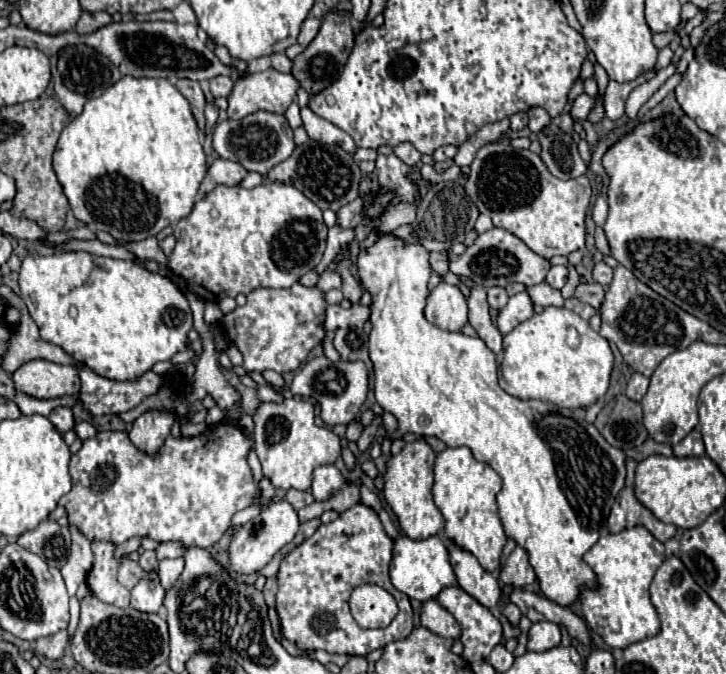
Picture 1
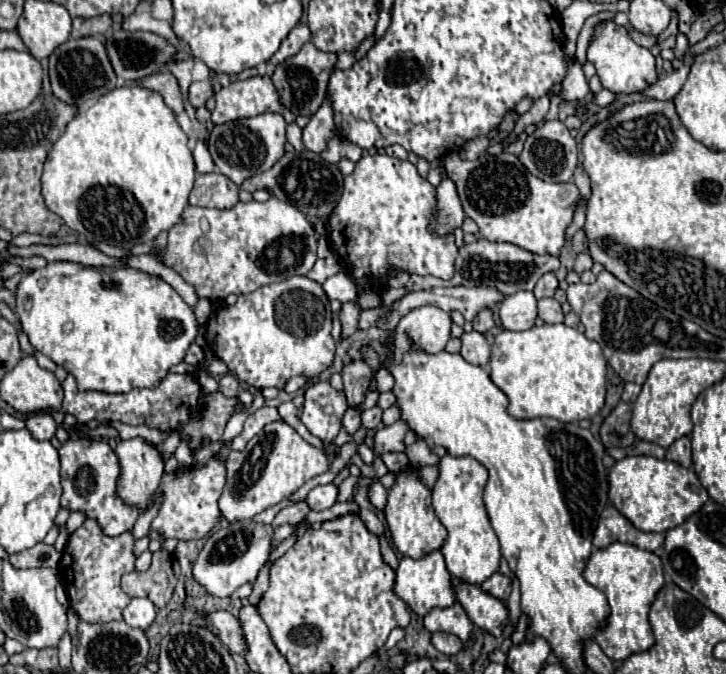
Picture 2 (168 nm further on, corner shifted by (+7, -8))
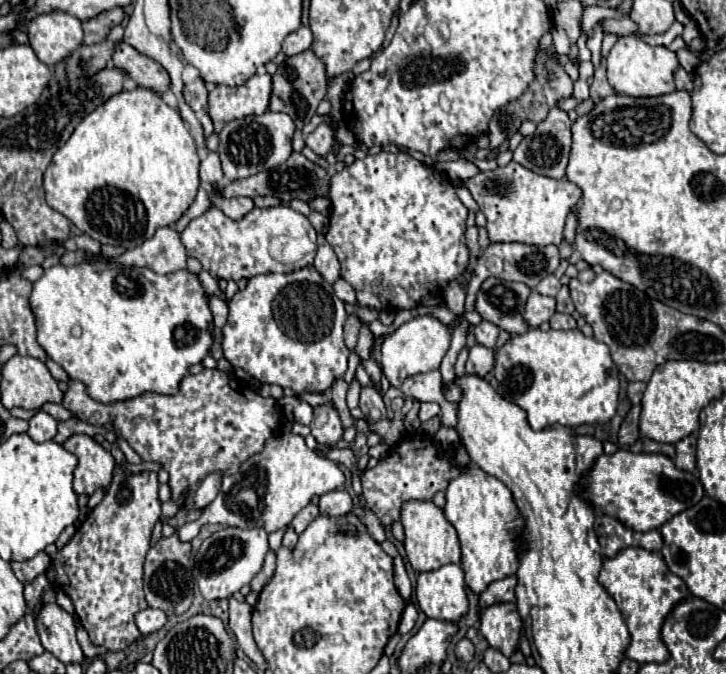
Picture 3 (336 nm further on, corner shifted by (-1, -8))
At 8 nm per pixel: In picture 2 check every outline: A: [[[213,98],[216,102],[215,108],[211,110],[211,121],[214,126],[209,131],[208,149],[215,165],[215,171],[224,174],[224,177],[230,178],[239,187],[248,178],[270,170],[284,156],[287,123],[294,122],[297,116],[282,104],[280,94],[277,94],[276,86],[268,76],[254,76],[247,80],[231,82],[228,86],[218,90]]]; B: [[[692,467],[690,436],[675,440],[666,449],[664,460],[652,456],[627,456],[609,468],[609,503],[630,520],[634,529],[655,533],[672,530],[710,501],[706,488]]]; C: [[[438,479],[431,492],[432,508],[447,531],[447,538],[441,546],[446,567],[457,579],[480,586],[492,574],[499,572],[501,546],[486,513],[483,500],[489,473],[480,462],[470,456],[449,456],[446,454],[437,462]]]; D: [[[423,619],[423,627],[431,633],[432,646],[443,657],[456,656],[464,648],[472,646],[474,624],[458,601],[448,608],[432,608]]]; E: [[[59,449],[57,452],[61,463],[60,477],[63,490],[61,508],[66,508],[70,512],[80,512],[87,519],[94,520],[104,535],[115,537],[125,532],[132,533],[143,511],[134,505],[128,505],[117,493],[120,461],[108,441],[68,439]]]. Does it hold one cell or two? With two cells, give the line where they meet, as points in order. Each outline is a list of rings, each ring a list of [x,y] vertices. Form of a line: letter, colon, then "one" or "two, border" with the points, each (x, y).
A: two, border (287, 122), (278, 113), (267, 112), (214, 125)
B: two, border (665, 459), (676, 461), (691, 468)
C: one
D: two, border (431, 633), (436, 630), (453, 633), (460, 640), (463, 648)
E: one

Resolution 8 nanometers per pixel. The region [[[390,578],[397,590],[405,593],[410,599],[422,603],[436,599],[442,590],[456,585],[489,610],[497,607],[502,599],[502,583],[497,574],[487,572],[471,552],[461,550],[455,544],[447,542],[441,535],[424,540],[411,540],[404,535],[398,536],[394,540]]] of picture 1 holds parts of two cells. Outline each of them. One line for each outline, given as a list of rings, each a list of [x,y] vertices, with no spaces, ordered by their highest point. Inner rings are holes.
[[[400,535],[394,540],[393,560],[390,564],[390,578],[397,590],[410,599],[427,602],[437,598],[445,588],[457,585],[457,579],[450,564],[447,541],[443,536],[436,535],[424,540],[411,540]]]
[[[447,542],[450,564],[457,579],[457,585],[489,610],[497,607],[502,599],[502,583],[496,573],[483,569],[477,558]]]

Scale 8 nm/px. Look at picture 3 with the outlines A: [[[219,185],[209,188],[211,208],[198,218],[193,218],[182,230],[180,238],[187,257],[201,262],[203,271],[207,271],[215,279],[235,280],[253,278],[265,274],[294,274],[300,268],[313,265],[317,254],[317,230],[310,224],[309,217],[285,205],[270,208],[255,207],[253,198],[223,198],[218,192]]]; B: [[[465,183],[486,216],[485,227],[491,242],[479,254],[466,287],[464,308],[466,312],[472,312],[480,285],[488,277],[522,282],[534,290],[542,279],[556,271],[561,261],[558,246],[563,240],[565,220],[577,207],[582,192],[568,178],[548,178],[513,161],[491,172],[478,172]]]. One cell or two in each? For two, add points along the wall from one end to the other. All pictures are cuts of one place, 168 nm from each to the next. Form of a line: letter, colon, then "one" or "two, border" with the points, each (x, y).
A: two, border (212, 206), (217, 207), (231, 219), (239, 219), (255, 207)
B: two, border (491, 243), (515, 241), (535, 245), (555, 244), (557, 246)

